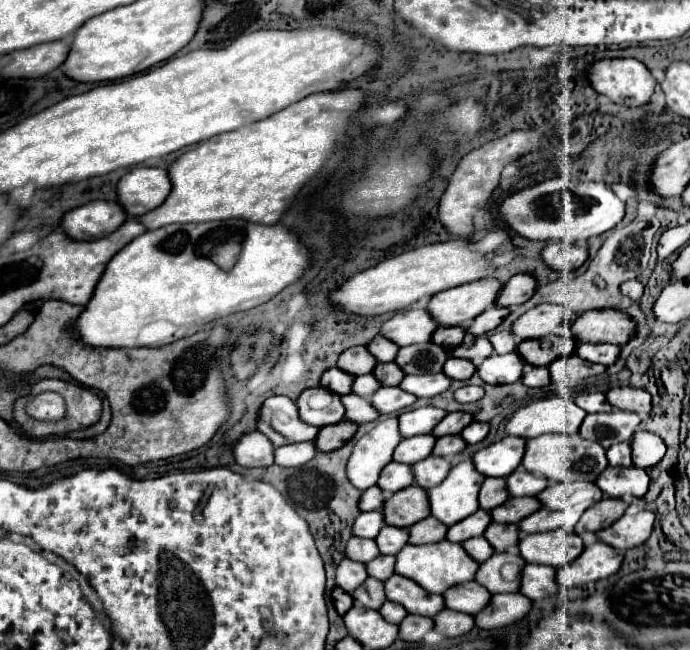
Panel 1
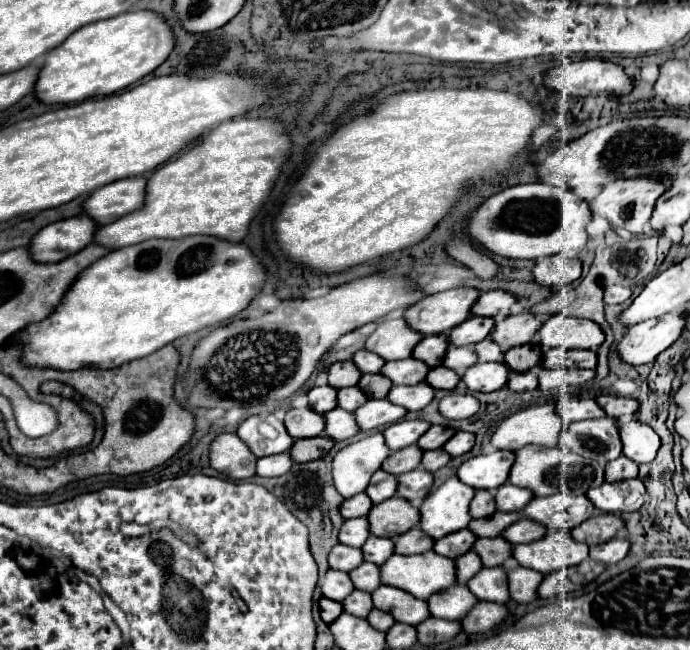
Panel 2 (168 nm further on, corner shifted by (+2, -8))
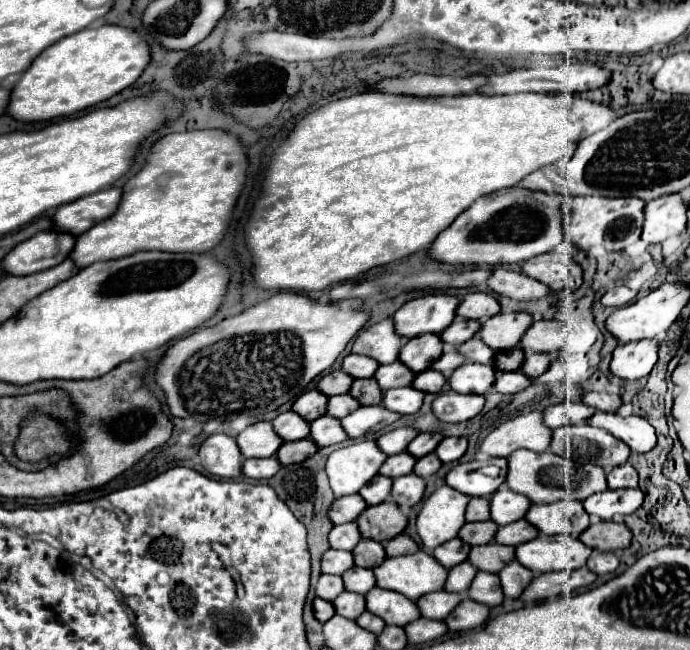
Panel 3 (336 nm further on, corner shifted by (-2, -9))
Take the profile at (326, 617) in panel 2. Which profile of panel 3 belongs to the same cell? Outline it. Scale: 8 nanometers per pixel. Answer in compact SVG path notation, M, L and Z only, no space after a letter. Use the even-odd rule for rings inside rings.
M319 597L313 601L313 611L315 611L315 617L317 617L321 623L329 621L329 619L335 615L333 603L329 603L329 601L325 601L325 599L319 599Z

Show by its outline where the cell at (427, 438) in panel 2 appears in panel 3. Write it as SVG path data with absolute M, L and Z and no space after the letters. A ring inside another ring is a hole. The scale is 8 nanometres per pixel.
M419 433L411 443L409 443L409 453L413 457L425 457L427 453L433 453L437 449L437 445L441 443L443 435L441 433Z

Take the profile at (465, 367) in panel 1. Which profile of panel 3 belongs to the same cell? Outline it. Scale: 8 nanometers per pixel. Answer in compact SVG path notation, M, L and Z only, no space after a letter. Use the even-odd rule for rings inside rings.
M427 369L425 373L419 373L413 381L413 387L425 393L441 393L441 389L445 387L447 379L443 373L437 373L435 369Z

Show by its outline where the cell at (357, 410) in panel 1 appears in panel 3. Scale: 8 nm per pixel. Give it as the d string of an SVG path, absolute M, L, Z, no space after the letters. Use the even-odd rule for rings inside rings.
M323 415L315 421L311 421L311 439L319 447L327 447L327 445L337 445L337 443L347 441L349 435L345 433L345 429L337 417Z

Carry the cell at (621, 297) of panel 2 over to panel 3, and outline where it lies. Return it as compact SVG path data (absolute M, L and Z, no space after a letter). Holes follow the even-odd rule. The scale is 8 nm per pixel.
M617 285L613 289L609 289L603 297L601 297L601 303L607 305L607 307L625 307L633 301L637 293L633 289L629 289L627 285Z

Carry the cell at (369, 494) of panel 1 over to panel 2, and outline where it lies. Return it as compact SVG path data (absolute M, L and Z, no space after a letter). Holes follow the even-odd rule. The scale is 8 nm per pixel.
M357 494L353 498L343 500L341 504L341 516L343 518L359 518L359 516L367 516L371 510L371 500L367 494Z

